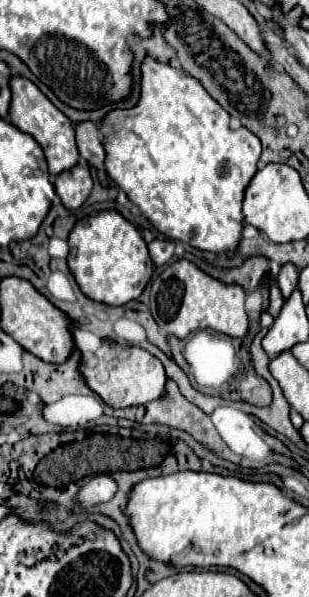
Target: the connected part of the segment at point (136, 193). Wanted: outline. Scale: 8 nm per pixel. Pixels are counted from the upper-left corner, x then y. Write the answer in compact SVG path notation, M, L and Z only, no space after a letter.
M151 57L145 59L143 63L143 79L141 79L141 97L139 97L139 103L133 107L133 109L127 109L127 111L113 111L109 113L103 123L99 125L101 127L101 133L105 137L105 143L107 143L107 173L111 175L113 183L127 193L127 197L139 205L141 213L151 221L151 225L163 233L165 237L169 239L177 239L177 241L185 241L189 243L191 247L199 249L199 251L211 251L211 253L225 253L229 257L233 257L235 249L239 247L241 243L241 237L243 237L243 211L241 211L241 205L243 205L243 197L245 197L245 189L249 187L251 179L255 177L257 173L257 161L261 157L261 141L257 135L253 135L251 131L247 129L229 129L229 115L223 107L219 107L219 103L215 103L215 99L211 99L207 95L207 91L203 89L203 85L189 77L189 75L181 75L179 69L171 67L171 65L165 65L165 63L159 63Z

